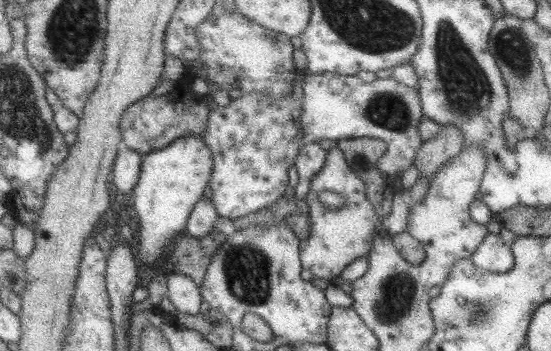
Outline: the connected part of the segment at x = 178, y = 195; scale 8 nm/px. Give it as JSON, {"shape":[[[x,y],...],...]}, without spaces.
{"shape":[[[203,134],[197,137],[181,136],[165,148],[142,156],[140,174],[132,189],[133,206],[139,224],[139,251],[134,251],[134,256],[140,267],[140,285],[147,281],[148,269],[155,265],[159,253],[168,248],[173,237],[184,232],[189,213],[208,184],[213,163],[202,138]]]}

